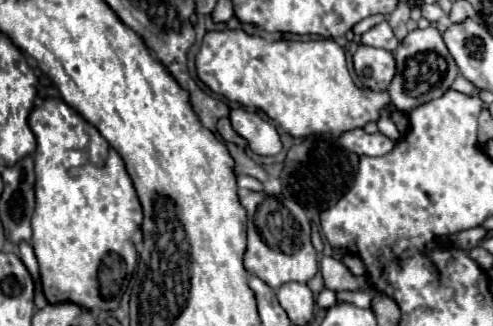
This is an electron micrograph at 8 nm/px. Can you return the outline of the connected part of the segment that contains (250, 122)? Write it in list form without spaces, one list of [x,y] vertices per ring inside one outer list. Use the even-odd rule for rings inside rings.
[[[235,108],[235,110],[231,110],[229,118],[231,118],[231,124],[233,124],[235,132],[241,134],[241,136],[249,142],[249,148],[251,148],[255,154],[275,156],[275,154],[281,150],[281,140],[279,140],[279,134],[277,134],[275,126],[269,124],[267,120],[263,120],[257,112],[247,112],[247,110],[243,110],[243,108]]]

